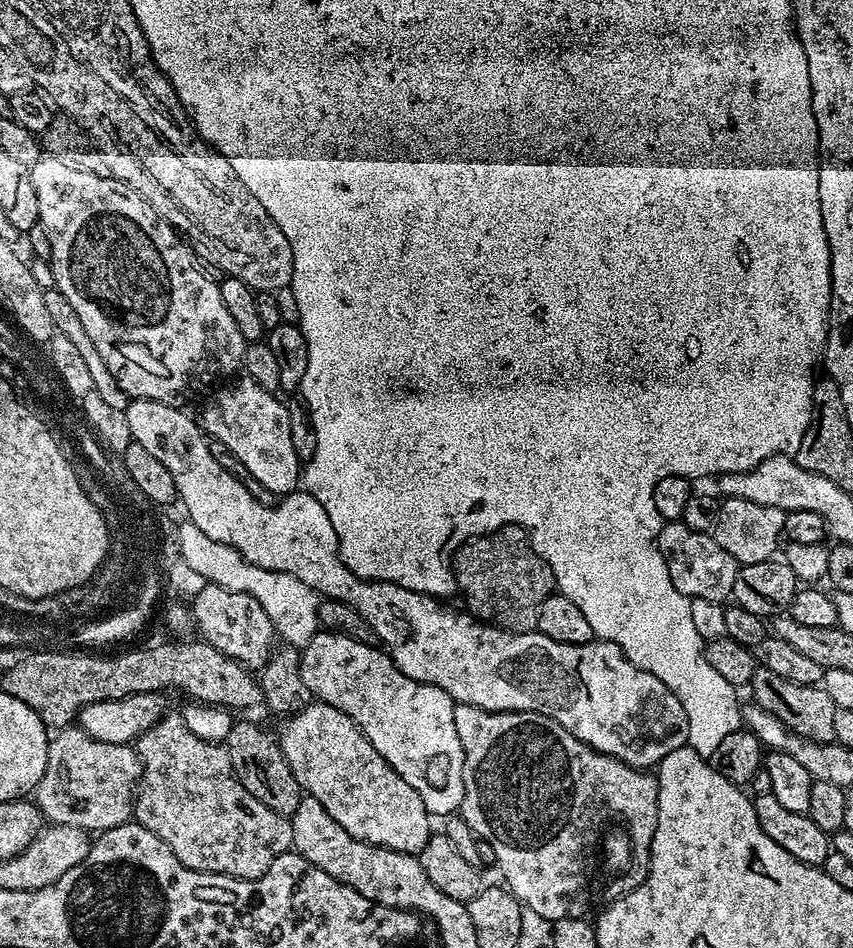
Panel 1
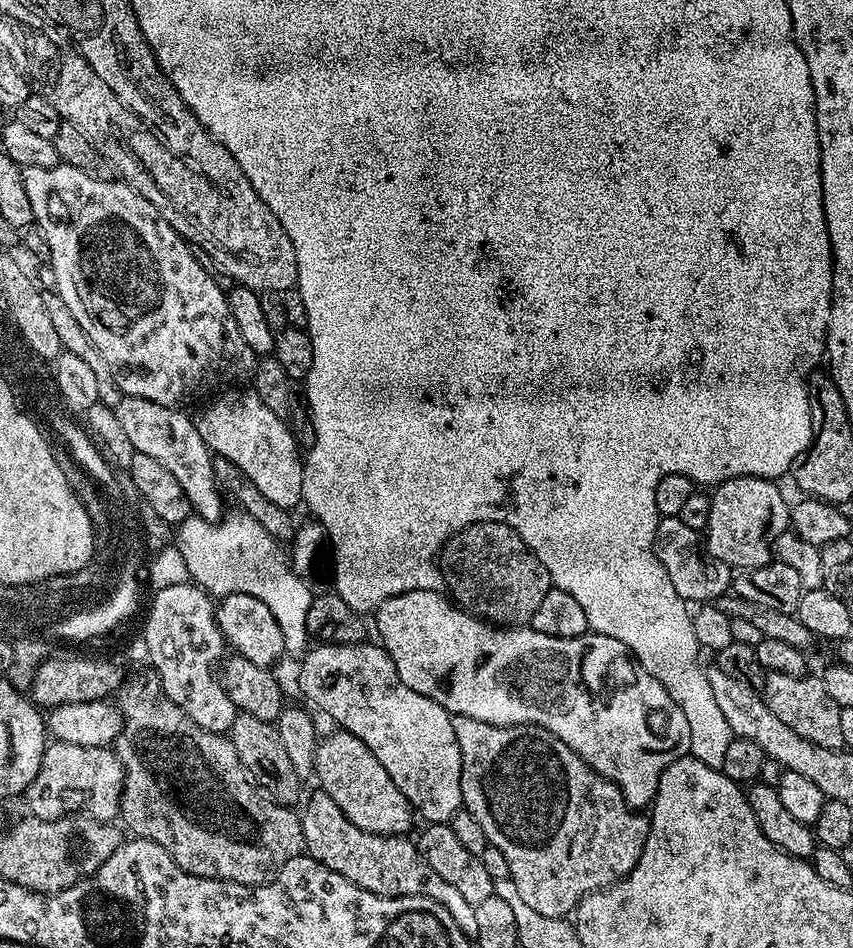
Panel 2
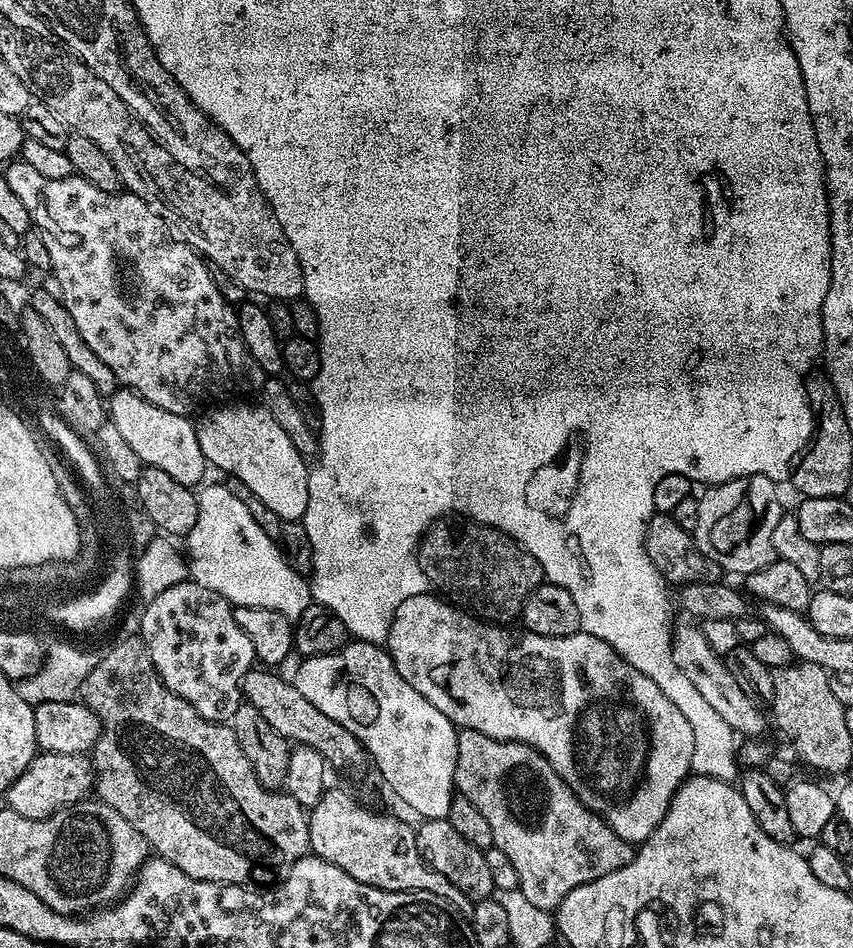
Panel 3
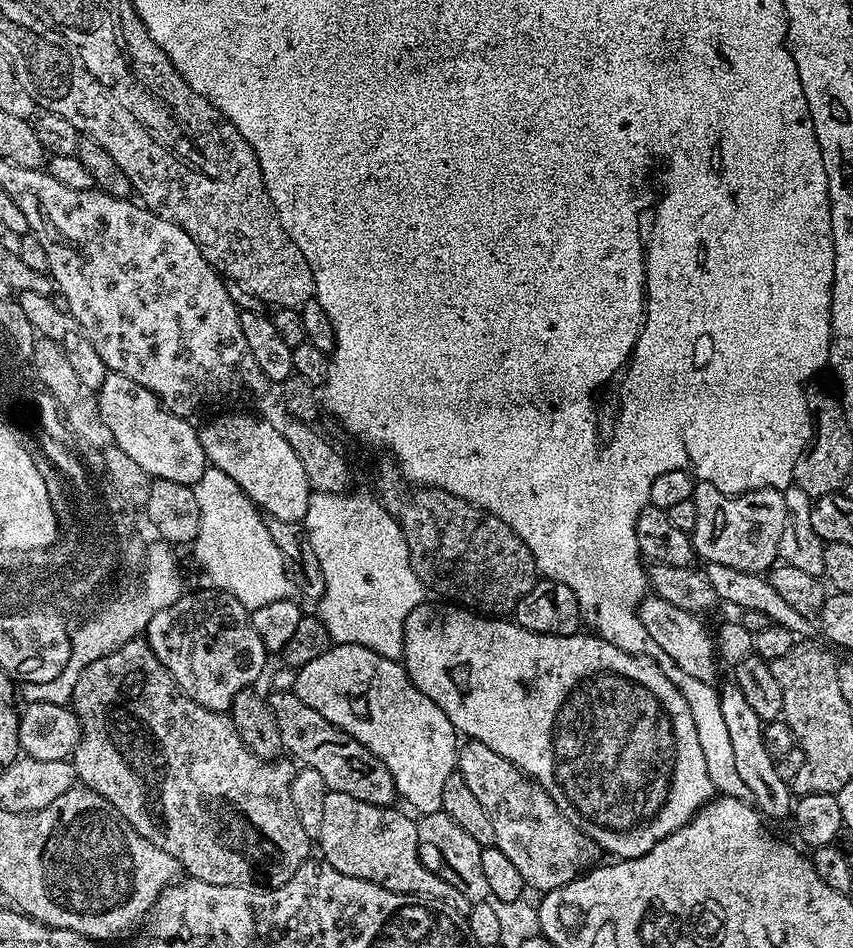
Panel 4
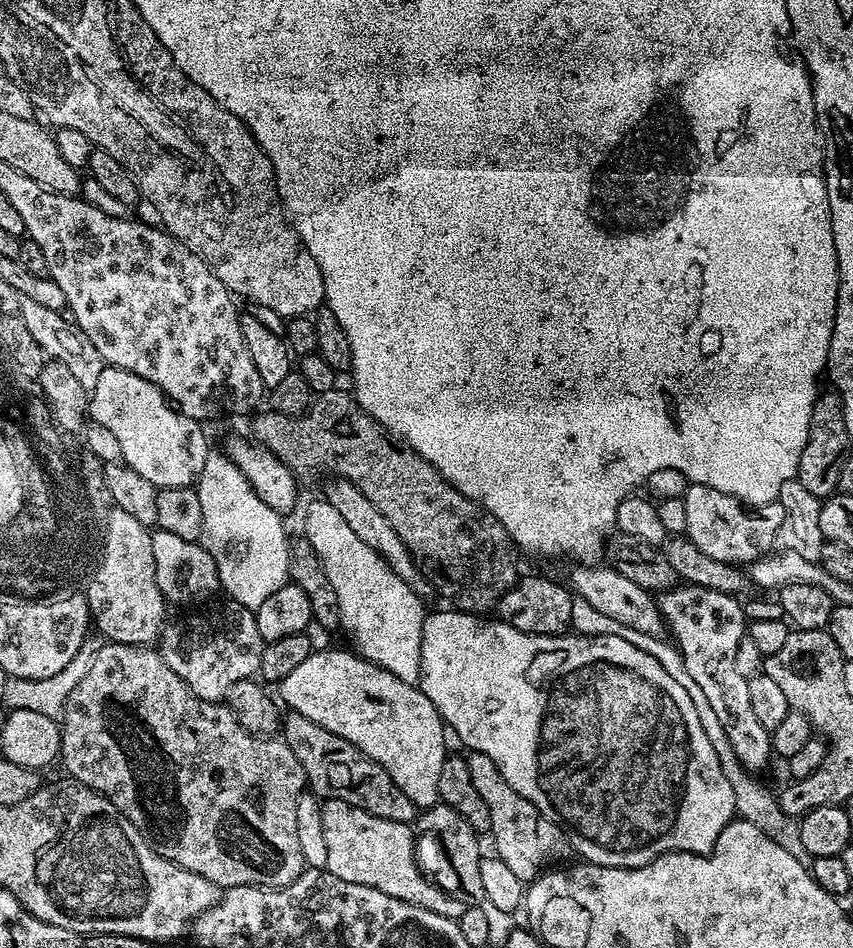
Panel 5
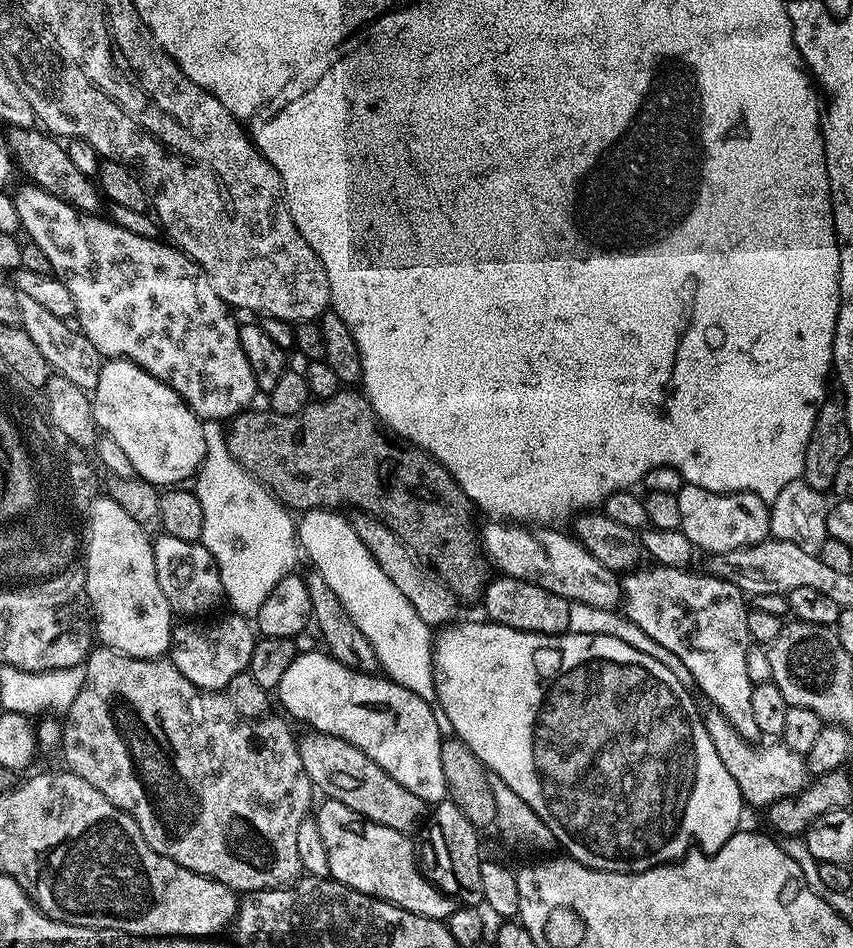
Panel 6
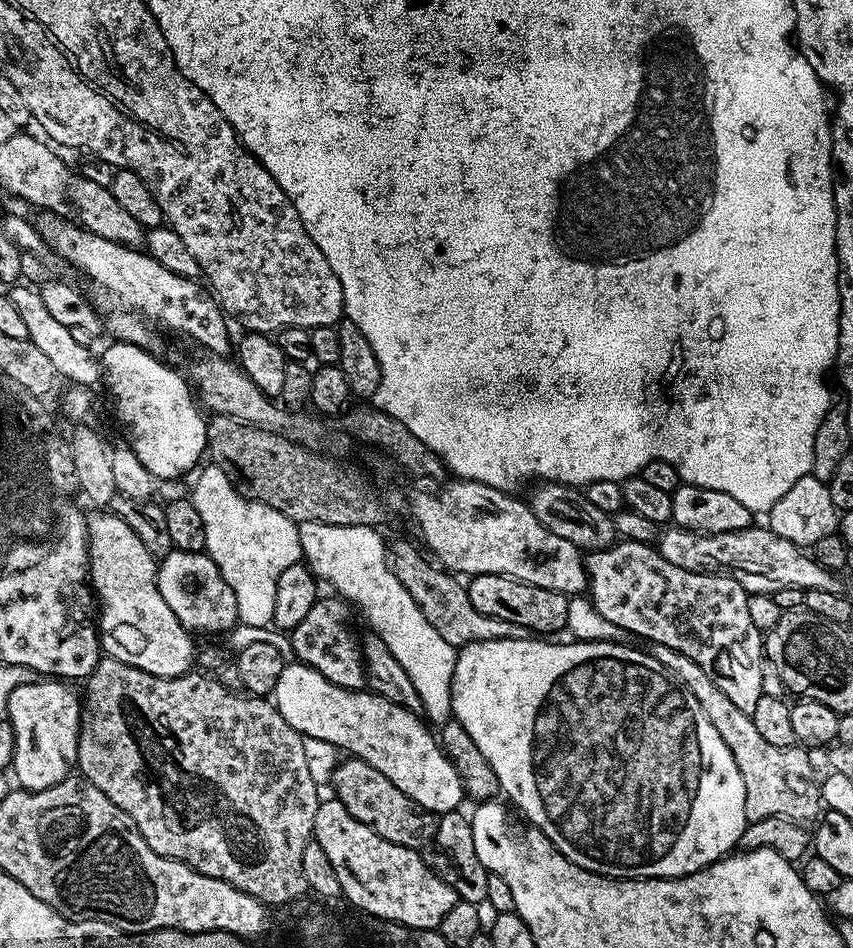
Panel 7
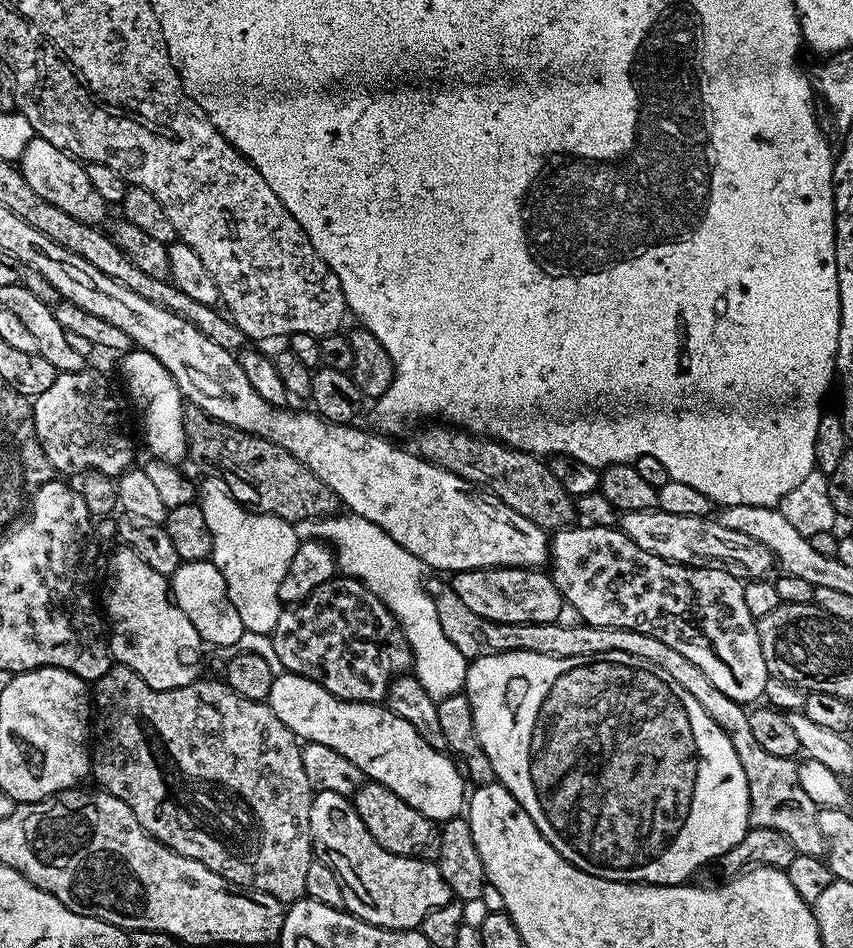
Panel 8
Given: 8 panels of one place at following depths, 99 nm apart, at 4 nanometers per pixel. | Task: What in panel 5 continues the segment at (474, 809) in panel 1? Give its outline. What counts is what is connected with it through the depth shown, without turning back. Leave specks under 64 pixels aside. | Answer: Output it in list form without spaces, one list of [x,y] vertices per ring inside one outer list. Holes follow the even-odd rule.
[[[469,751],[466,759],[470,766],[470,778],[474,778],[474,786],[478,794],[482,794],[482,802],[490,806],[490,822],[492,831],[490,839],[496,843],[495,855],[499,856],[502,862],[506,862],[507,868],[523,882],[531,882],[545,871],[544,863],[548,855],[556,848],[556,836],[558,837],[557,825],[546,819],[522,794],[518,794],[502,778],[498,766],[486,754]]]

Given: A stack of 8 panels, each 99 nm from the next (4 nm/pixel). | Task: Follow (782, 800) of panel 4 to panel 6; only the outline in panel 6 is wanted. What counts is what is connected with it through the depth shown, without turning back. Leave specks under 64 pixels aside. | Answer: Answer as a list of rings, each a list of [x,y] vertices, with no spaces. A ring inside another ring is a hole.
[[[653,563],[652,568],[636,566],[622,580],[623,615],[642,629],[658,646],[666,646],[690,670],[691,683],[697,684],[715,711],[724,716],[750,741],[760,736],[750,703],[752,683],[746,672],[750,647],[746,618],[750,611],[745,593],[722,576],[692,572]]]

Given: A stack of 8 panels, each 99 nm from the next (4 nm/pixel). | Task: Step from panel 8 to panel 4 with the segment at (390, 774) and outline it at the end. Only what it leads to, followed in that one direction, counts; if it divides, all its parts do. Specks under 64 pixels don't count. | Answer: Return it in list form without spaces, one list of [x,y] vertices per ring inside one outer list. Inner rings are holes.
[[[336,644],[329,648],[326,654],[314,658],[314,662],[310,662],[304,668],[297,671],[294,691],[298,698],[302,698],[302,702],[306,702],[306,706],[318,710],[318,714],[322,714],[322,718],[326,718],[334,726],[338,726],[343,732],[350,734],[358,742],[362,742],[362,746],[369,748],[369,750],[384,763],[386,770],[390,770],[392,780],[396,784],[397,793],[402,797],[402,800],[405,800],[405,802],[409,804],[409,806],[407,805],[409,809],[417,808],[417,813],[420,814],[440,811],[440,807],[442,806],[442,789],[446,778],[450,778],[450,774],[457,771],[458,733],[450,722],[450,718],[446,718],[444,711],[434,702],[430,702],[430,698],[426,698],[426,694],[422,694],[412,685],[411,678],[409,678],[408,673],[404,671],[403,663],[391,660],[385,656],[380,656],[377,652],[370,650],[366,646],[358,646],[357,644]]]

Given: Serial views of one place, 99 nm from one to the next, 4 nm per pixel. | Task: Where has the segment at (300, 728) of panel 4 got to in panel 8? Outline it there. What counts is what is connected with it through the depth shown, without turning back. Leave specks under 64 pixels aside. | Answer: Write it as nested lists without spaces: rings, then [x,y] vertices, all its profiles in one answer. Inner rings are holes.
[[[364,782],[355,792],[354,803],[358,818],[362,818],[366,830],[370,830],[378,846],[390,850],[390,854],[412,856],[415,860],[439,861],[440,828],[437,821],[426,818],[418,810],[414,810],[414,806],[402,802],[402,798],[394,794],[394,790],[381,784]]]

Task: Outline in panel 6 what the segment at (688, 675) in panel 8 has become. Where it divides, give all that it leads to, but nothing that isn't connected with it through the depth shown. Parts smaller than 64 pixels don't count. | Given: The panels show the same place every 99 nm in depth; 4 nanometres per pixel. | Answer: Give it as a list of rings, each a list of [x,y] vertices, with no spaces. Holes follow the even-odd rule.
[[[722,715],[704,716],[704,725],[710,734],[710,742],[714,742],[714,750],[718,750],[718,758],[722,758],[722,766],[734,782],[738,782],[740,798],[749,809],[767,809],[769,804],[778,802],[787,796],[797,796],[809,783],[810,773],[805,757],[790,750],[783,742],[753,742],[745,738]]]

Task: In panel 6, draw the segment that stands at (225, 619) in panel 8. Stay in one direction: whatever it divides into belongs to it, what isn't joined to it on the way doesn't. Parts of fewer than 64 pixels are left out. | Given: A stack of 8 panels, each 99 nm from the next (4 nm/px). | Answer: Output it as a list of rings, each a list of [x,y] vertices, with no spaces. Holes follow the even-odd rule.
[[[163,534],[155,537],[154,570],[158,570],[158,586],[166,594],[166,602],[180,618],[200,618],[216,603],[225,599],[224,587],[218,566],[203,542],[182,542],[182,538],[170,538]]]

